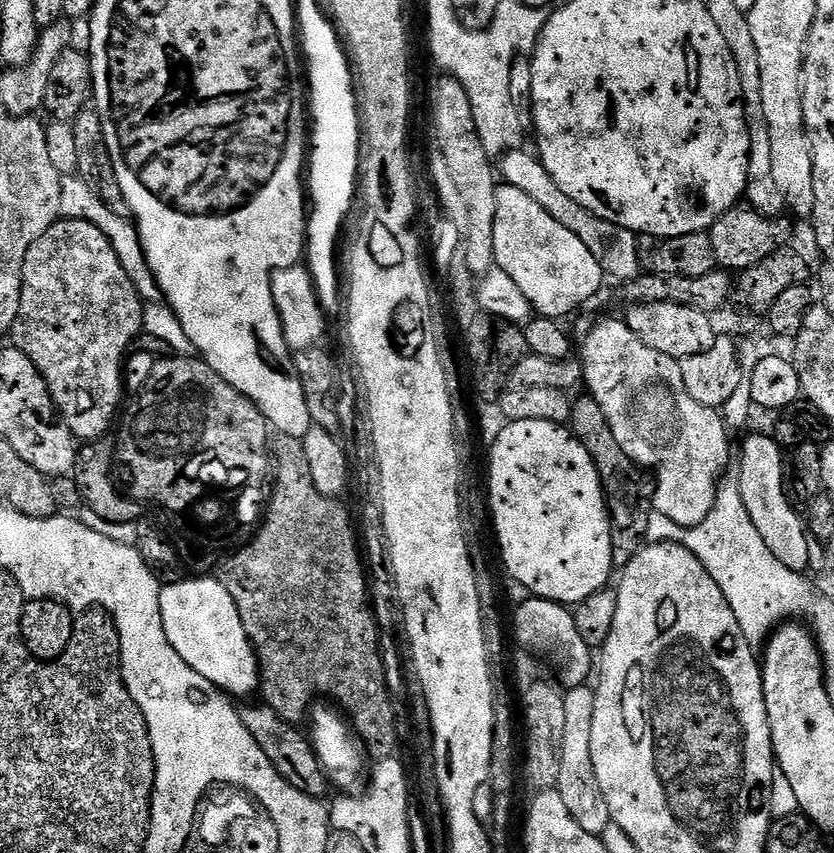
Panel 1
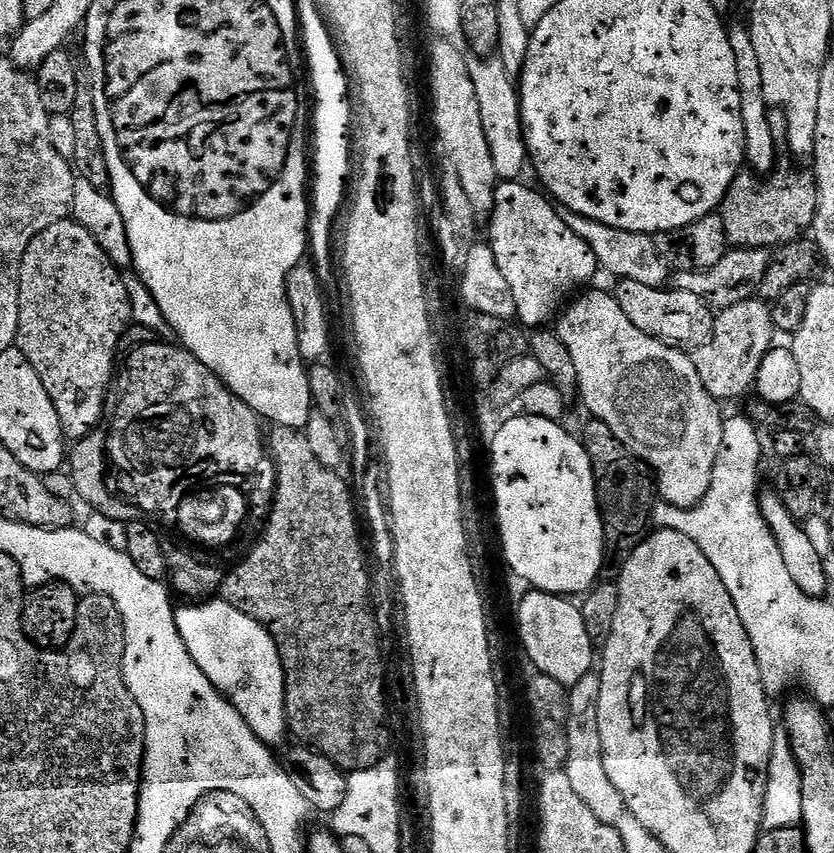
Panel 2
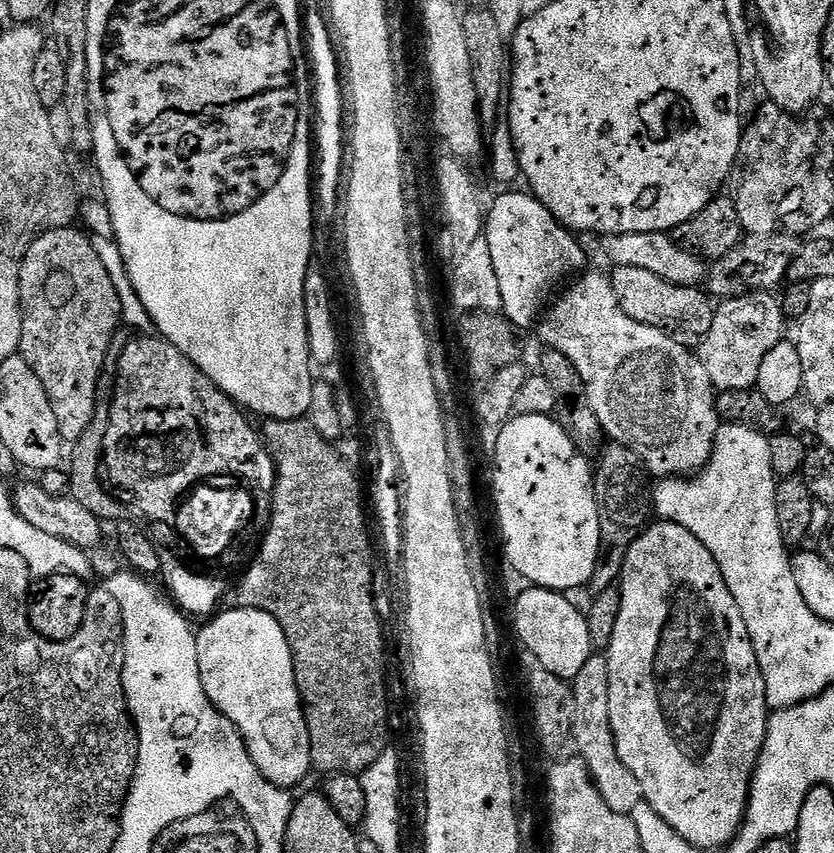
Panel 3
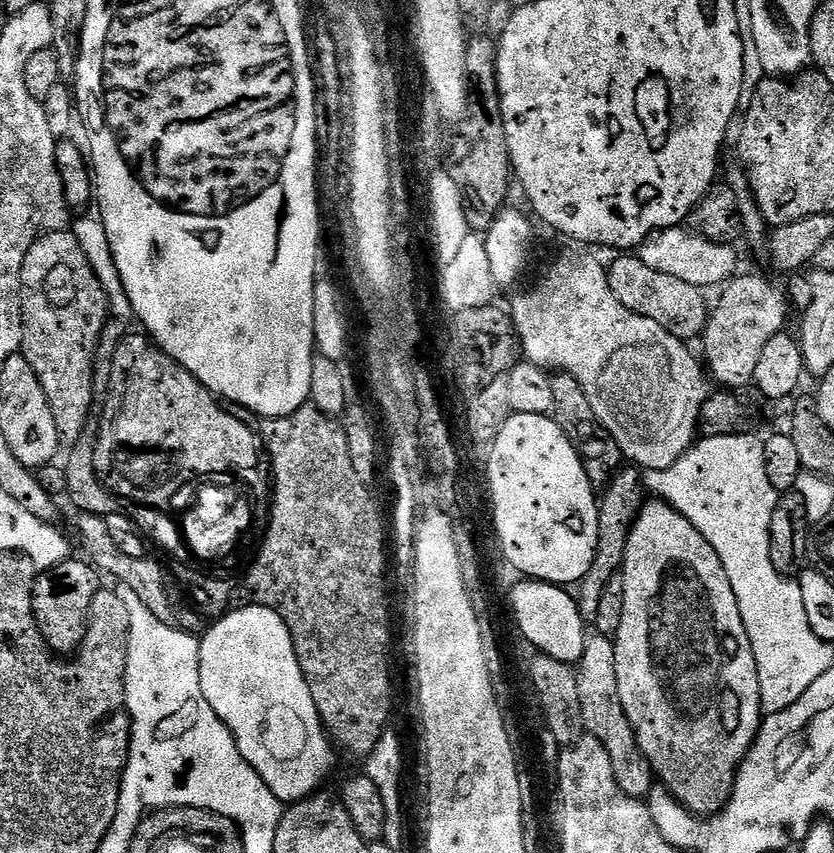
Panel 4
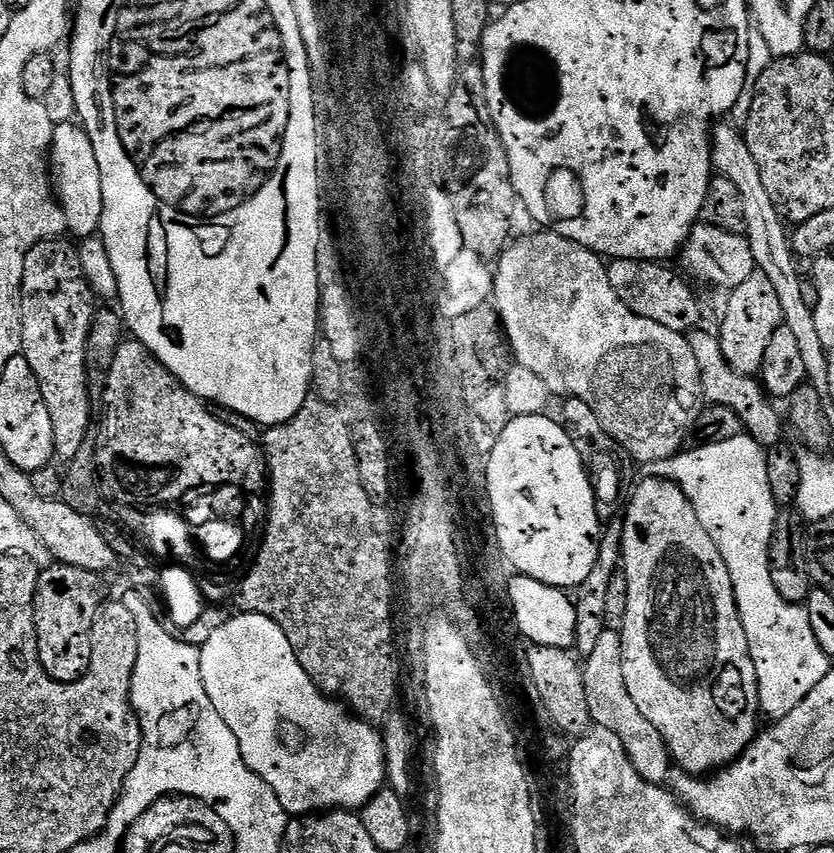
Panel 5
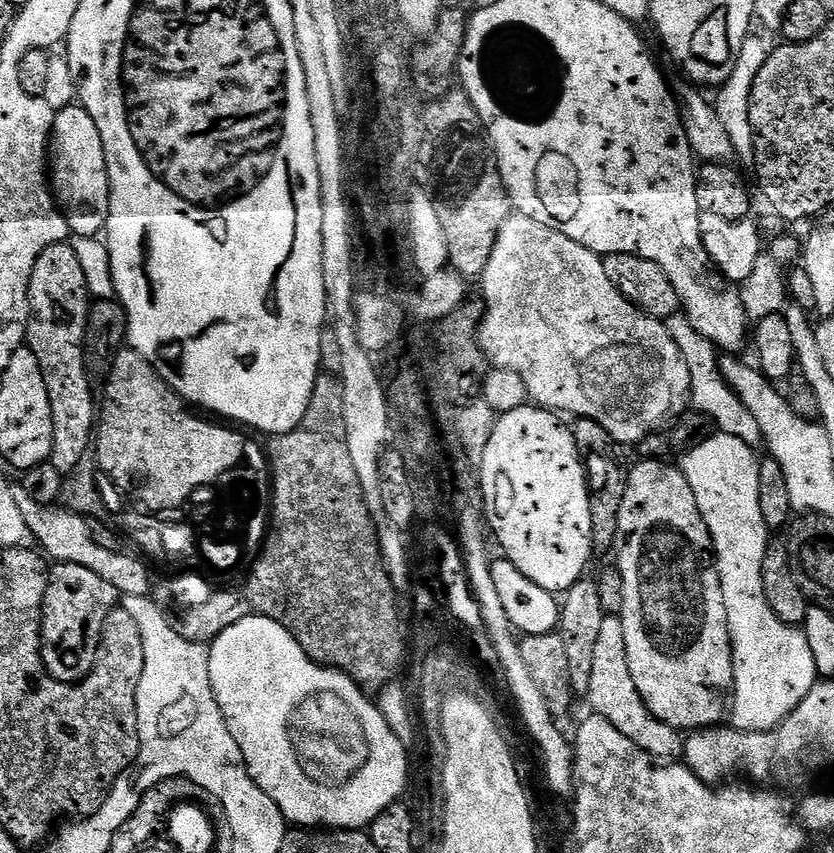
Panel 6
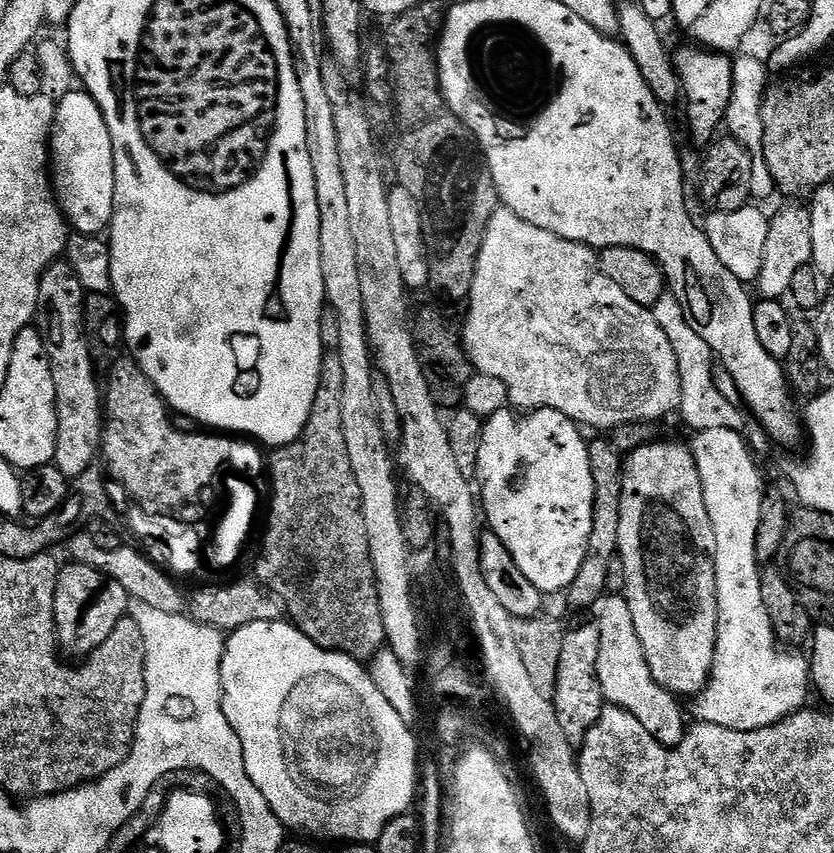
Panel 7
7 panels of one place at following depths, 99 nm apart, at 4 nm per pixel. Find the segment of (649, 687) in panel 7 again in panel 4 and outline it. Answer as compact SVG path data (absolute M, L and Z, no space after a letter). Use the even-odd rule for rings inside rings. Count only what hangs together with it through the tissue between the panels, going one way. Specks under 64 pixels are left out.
M592 634L584 641L582 658L575 665L580 699L580 718L587 735L592 736L606 750L612 759L618 786L628 796L644 798L654 784L654 773L648 759L640 751L638 734L626 718L624 707L618 694L618 674L616 673L616 645L607 636Z

